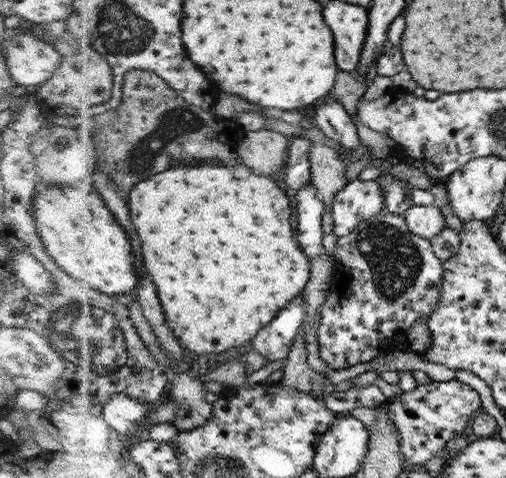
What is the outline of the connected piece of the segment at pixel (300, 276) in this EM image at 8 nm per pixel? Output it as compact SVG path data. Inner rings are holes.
M198 166L198 168L172 168L162 174L156 174L144 182L140 182L132 192L130 192L130 206L132 206L132 216L138 232L142 234L144 240L144 260L150 270L150 274L156 280L162 304L166 308L172 328L181 338L184 346L189 351L194 351L196 357L207 357L209 353L221 353L234 348L234 346L244 346L250 341L254 341L260 331L270 325L274 318L280 314L284 306L288 306L294 298L307 291L313 278L313 263L307 251L303 249L302 243L296 235L294 226L294 204L288 198L288 194L278 186L275 178L257 174L249 166Z

